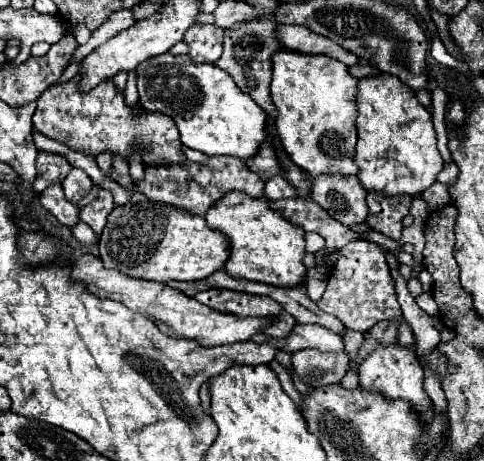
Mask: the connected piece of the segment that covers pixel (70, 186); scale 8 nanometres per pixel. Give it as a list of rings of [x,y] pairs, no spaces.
[[[73,169],[73,173],[69,173],[69,177],[65,177],[65,181],[61,185],[65,189],[65,197],[71,203],[79,203],[83,197],[89,195],[89,191],[93,187],[93,181],[85,171]]]

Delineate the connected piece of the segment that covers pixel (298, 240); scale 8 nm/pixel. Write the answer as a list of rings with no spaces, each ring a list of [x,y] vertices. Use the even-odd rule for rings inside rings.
[[[243,191],[225,193],[217,205],[213,205],[205,221],[213,231],[219,231],[229,241],[229,259],[225,263],[225,271],[233,273],[233,277],[245,277],[249,281],[261,281],[269,285],[301,285],[305,277],[303,267],[303,255],[305,255],[305,241],[299,225],[287,221],[281,217],[279,211],[275,211],[267,197],[249,197]]]

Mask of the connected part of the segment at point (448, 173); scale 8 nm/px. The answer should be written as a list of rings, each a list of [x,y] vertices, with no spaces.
[[[451,162],[437,175],[437,181],[448,185],[456,180],[458,172],[457,165]]]

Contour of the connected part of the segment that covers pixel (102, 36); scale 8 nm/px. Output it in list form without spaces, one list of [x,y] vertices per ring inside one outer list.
[[[121,9],[121,11],[115,13],[115,15],[109,15],[109,19],[107,19],[97,31],[93,31],[89,43],[85,43],[83,47],[79,45],[79,51],[75,53],[75,59],[73,59],[73,61],[81,61],[81,59],[87,57],[95,47],[99,47],[101,43],[109,41],[109,37],[115,37],[117,33],[121,33],[121,31],[127,29],[127,27],[131,27],[133,23],[135,23],[133,13],[127,11],[127,9]]]

